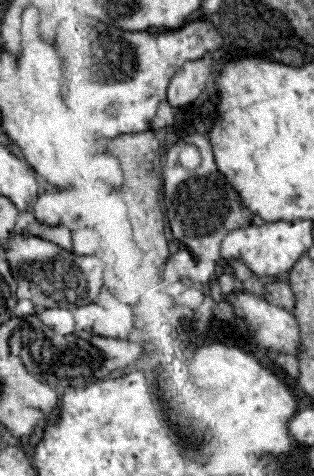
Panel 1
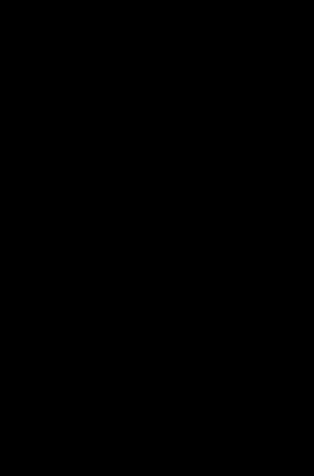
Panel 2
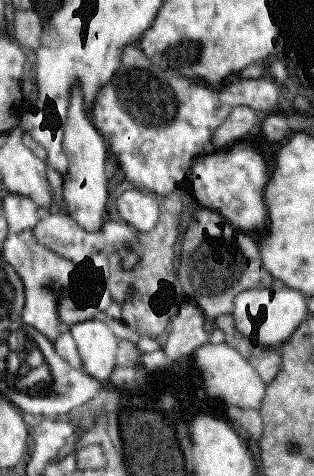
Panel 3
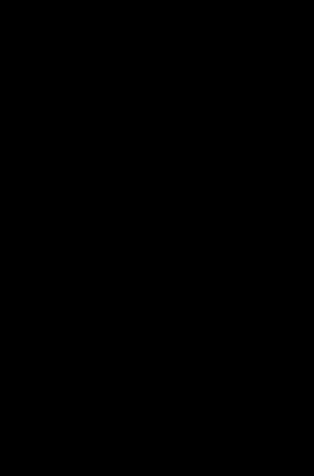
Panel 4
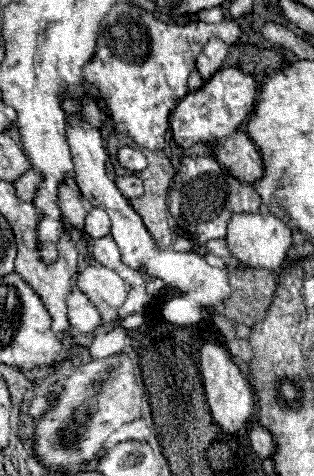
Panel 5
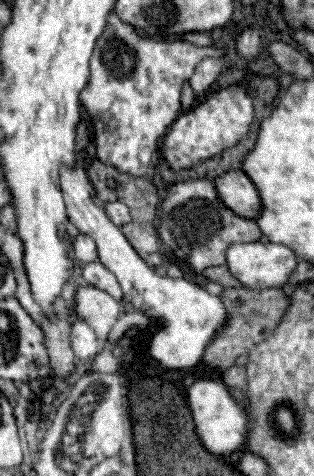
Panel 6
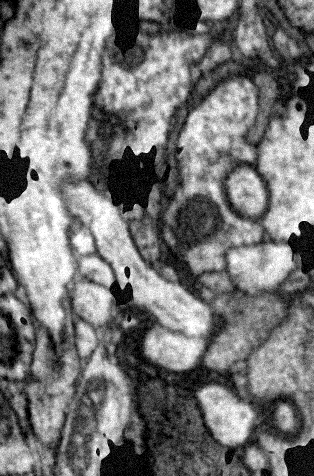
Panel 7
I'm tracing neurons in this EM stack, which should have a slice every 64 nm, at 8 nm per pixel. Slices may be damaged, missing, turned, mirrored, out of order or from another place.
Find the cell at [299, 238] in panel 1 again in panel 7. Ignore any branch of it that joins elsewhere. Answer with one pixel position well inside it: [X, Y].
[262, 268]

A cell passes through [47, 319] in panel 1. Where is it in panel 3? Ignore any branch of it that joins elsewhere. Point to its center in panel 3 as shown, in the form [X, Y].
[65, 348]

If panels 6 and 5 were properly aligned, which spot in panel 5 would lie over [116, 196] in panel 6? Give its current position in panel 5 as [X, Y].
[134, 170]

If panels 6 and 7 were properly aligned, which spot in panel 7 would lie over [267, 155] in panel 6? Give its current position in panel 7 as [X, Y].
[274, 146]

